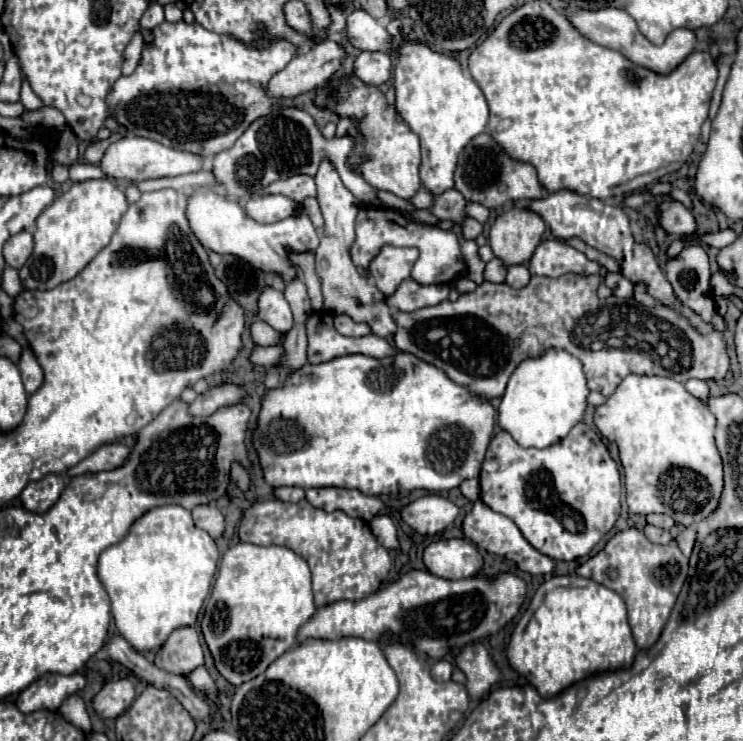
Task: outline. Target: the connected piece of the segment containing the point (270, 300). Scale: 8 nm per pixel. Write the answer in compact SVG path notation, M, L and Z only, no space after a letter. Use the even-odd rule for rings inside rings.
M272 286L264 288L264 292L260 292L258 316L260 316L260 320L270 324L280 334L286 334L294 324L292 312L290 312L290 306L288 306L284 294L274 290Z

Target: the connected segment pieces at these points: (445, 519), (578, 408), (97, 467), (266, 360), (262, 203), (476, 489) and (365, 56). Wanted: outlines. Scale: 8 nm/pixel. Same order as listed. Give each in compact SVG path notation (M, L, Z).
M428 494L406 504L400 516L416 532L434 536L454 522L454 518L458 516L458 508L448 498L442 498L438 494Z
M550 348L544 356L528 358L514 370L498 406L498 424L520 446L548 448L564 440L564 436L584 420L588 394L590 388L580 360L564 350Z
M116 442L116 444L104 444L98 450L94 450L88 458L84 458L80 464L76 464L74 468L70 468L66 474L68 476L78 476L78 474L86 474L86 472L102 472L102 470L114 470L118 468L126 456L128 456L130 448Z
M254 346L250 352L250 362L260 366L274 366L282 356L282 346Z
M274 194L274 196L252 196L246 206L244 212L248 212L248 216L252 216L252 220L256 222L278 222L284 220L288 216L292 216L296 212L296 202L282 196L282 194Z
M472 478L472 480L464 480L460 484L460 492L470 500L470 502L476 502L480 498L480 486L478 486L478 480Z
M360 52L354 62L354 76L368 86L380 86L390 78L392 62L384 52Z

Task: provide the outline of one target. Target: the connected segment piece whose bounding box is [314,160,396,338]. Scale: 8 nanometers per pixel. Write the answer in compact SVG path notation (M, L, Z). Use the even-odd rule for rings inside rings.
M330 160L320 162L314 180L318 188L316 198L320 202L320 210L324 216L324 234L316 250L316 274L322 282L324 308L336 314L348 314L352 320L368 324L372 328L372 334L380 338L390 338L396 330L396 324L392 320L392 310L382 302L384 294L376 288L376 284L360 276L358 268L352 264L348 254L348 248L354 242L354 218L358 214L360 202L352 196L352 192L348 192L348 188L344 188L340 174L336 172L336 166Z

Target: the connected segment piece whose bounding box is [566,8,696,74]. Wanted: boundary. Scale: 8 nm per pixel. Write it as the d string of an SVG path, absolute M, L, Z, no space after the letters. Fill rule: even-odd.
M600 8L600 10L576 10L576 12L568 12L566 14L570 24L588 40L592 40L594 44L612 48L622 52L628 60L632 60L634 64L640 64L648 70L654 70L658 74L668 74L672 72L692 50L696 44L694 32L686 30L686 28L678 28L674 32L668 34L666 42L662 46L656 46L652 42L648 42L644 38L644 34L638 30L638 26L632 22L632 16L628 16L624 10L620 8Z

